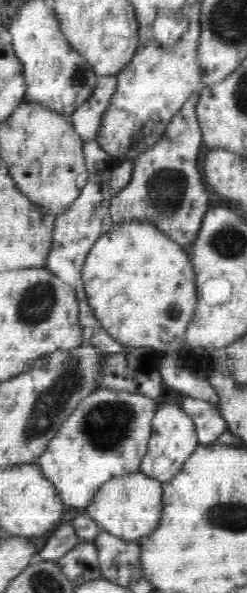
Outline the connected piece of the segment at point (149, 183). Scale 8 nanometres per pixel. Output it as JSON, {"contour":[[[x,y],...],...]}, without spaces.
{"contour":[[[201,90],[196,91],[174,115],[162,139],[154,143],[150,151],[144,151],[134,159],[130,184],[110,199],[110,216],[114,225],[134,220],[150,222],[185,249],[196,241],[200,225],[210,209],[210,195],[204,186],[204,175],[198,169],[203,142],[196,117],[200,93]]]}

